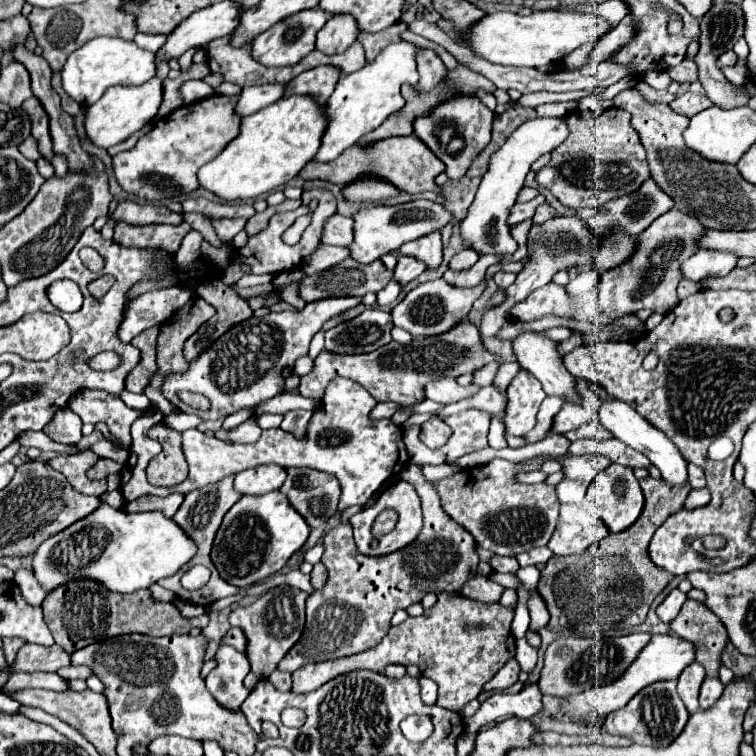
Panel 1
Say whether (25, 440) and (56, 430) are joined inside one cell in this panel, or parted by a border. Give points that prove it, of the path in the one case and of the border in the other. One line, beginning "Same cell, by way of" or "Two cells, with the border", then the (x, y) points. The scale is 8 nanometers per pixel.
Two cells, with the border (42, 430), (52, 441), (55, 441), (56, 443), (64, 444), (65, 446), (77, 445)

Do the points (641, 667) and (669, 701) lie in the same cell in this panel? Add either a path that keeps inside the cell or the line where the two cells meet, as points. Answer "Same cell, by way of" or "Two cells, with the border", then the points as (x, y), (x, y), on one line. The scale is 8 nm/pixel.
Two cells, with the border (602, 721), (613, 712), (625, 707), (630, 702), (630, 699), (644, 687), (658, 681), (677, 680)

